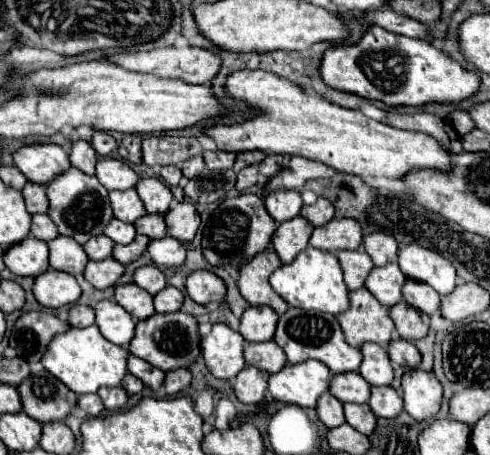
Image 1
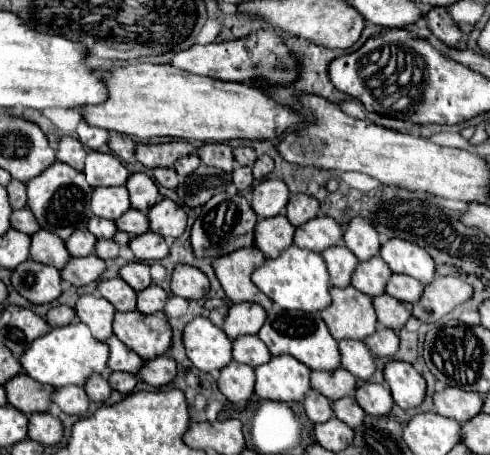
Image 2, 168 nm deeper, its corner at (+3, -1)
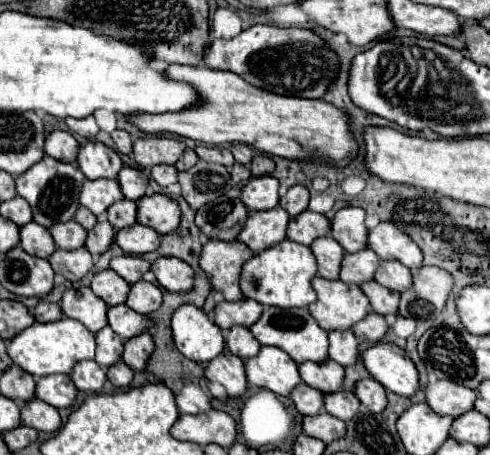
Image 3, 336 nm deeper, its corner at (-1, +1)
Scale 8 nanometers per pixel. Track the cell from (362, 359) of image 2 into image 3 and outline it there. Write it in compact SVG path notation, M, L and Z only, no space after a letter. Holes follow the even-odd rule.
M330 330L328 332L328 356L342 364L350 366L358 360L358 340L352 330Z

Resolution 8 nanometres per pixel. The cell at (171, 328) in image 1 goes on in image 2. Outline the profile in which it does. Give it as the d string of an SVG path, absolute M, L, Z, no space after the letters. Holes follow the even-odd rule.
M138 310L116 312L114 334L144 360L168 354L172 348L172 326L164 312L150 316Z

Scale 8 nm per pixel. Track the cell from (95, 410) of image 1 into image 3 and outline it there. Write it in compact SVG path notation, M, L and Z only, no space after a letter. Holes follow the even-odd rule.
M50 374L36 380L36 398L52 404L54 408L66 408L76 398L74 382L68 374Z

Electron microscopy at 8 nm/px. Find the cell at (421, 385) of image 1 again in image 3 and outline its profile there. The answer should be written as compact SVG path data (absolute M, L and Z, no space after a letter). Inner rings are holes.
M378 342L362 352L362 364L386 390L412 396L418 390L418 370L406 350L392 342Z

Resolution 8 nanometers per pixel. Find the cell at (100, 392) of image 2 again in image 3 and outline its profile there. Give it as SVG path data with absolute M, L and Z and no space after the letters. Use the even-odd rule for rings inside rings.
M80 360L78 364L74 364L70 378L78 390L100 392L106 382L106 372L94 360Z

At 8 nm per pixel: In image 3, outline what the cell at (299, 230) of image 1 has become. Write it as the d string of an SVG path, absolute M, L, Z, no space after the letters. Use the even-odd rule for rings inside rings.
M276 206L266 212L250 212L238 240L244 242L254 254L270 248L270 244L278 244L286 238L286 222L290 216L284 208Z

